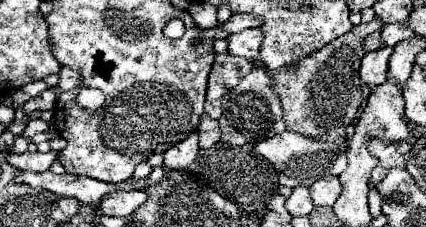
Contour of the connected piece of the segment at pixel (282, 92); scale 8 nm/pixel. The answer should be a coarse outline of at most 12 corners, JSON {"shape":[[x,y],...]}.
{"shape":[[355,25],[269,71],[289,131],[347,149],[361,105]]}

